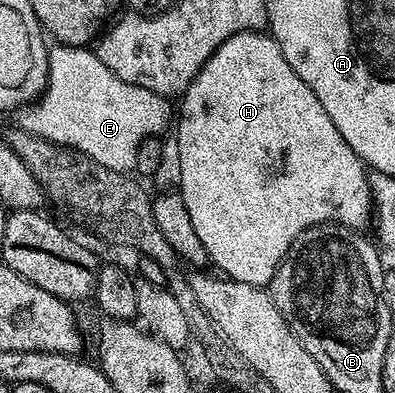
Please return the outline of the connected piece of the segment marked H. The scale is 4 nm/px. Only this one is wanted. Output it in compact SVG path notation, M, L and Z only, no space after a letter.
M267 32L239 33L226 39L226 43L219 45L210 55L210 59L206 59L206 63L182 95L180 103L178 120L175 122L176 133L174 133L174 140L178 143L178 151L182 159L182 183L178 192L186 203L186 211L190 211L190 220L194 222L194 232L198 234L198 239L202 239L202 247L206 247L209 262L213 266L216 264L215 268L225 278L261 287L271 286L272 276L276 274L280 260L287 255L288 248L296 242L296 237L303 229L315 230L317 226L331 224L344 225L347 229L357 231L364 231L367 225L369 228L374 217L374 198L368 182L369 170L364 162L353 154L350 143L346 143L342 135L338 135L338 127L334 127L330 115L326 115L326 107L318 103L318 95L314 95L314 91L310 91L310 87L302 83L294 67L286 63L278 43Z

